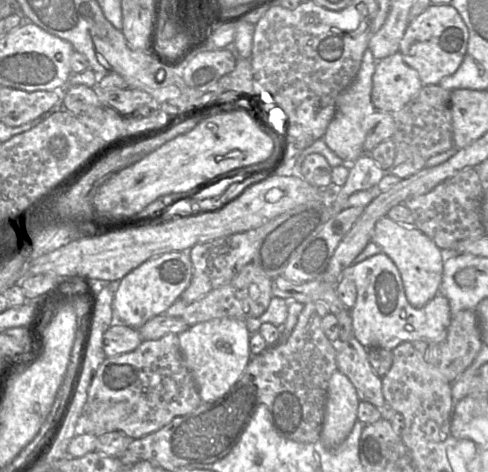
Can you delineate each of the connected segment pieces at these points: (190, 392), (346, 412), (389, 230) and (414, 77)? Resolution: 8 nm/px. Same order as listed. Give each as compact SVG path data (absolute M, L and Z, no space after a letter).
M177 334L144 340L134 351L105 358L88 389L85 411L95 411L104 404L117 402L130 405L130 414L120 423L119 431L132 439L161 429L175 417L191 413L202 403L195 380L184 364Z
M338 369L329 380L327 401L320 441L334 449L349 436L358 420L358 398L349 378Z
M384 216L376 222L372 241L379 245L382 252L397 266L406 298L413 307L423 307L439 293L446 253L418 228L396 223Z
M401 53L376 61L371 100L376 110L395 113L409 103L421 90L417 71L408 66Z

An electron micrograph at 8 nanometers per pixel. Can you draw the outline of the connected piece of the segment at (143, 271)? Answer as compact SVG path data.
M190 250L169 252L145 261L119 281L113 297L115 321L139 329L151 318L165 314L188 287L192 274Z

